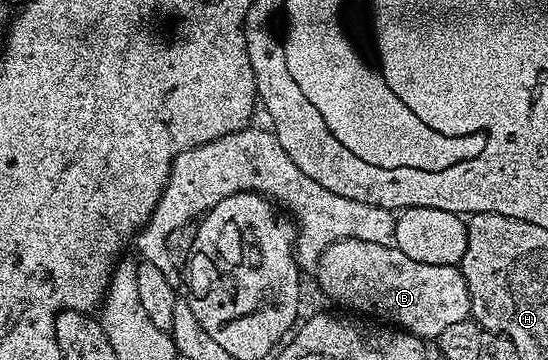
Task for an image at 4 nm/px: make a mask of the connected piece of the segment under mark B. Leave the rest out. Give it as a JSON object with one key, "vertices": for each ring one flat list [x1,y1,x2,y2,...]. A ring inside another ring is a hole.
{"vertices":[[340,240,334,242,318,257,316,267,318,286,338,306,346,310,355,310,358,314,367,314,367,319,381,320,391,327,406,330,423,340,434,340,444,328,470,318,470,297,468,286,464,284,461,269,458,266,444,264,420,264,412,256,404,256,397,246,372,244,368,240]]}

